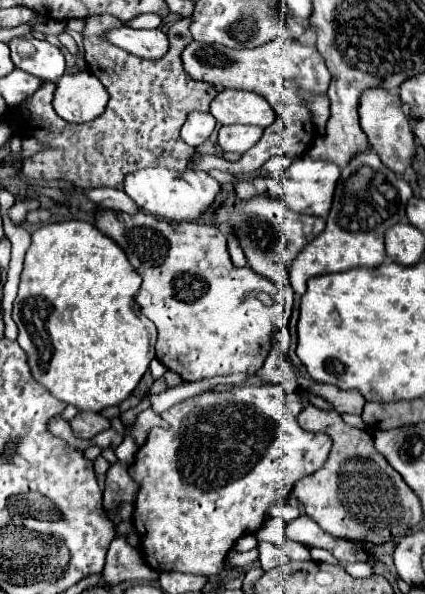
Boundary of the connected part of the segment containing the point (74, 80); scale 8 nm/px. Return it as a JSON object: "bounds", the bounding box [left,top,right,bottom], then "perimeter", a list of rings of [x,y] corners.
{"bounds":[53,70,109,122],"perimeter":[[[87,70],[63,74],[53,98],[55,112],[67,122],[91,122],[109,102],[105,86]]]}

